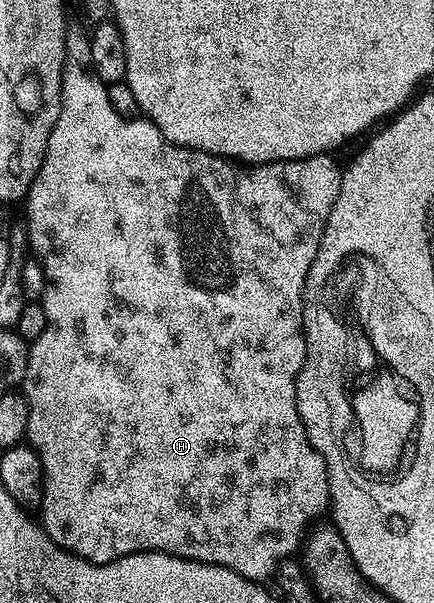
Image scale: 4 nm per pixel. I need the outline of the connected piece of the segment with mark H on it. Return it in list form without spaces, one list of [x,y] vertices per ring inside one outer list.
[[[67,24],[66,34],[64,35],[60,115],[56,115],[56,127],[52,127],[52,135],[48,135],[48,147],[44,159],[40,163],[40,171],[32,183],[30,192],[24,198],[24,206],[26,205],[24,232],[28,238],[29,248],[34,248],[33,256],[41,263],[42,270],[46,272],[46,292],[40,301],[46,312],[46,326],[44,327],[44,335],[40,335],[40,339],[36,339],[30,345],[30,358],[28,359],[24,382],[24,396],[28,403],[28,427],[26,428],[25,440],[31,449],[37,451],[42,464],[42,504],[40,506],[42,517],[40,516],[40,524],[47,535],[61,549],[66,549],[77,557],[83,557],[85,561],[91,561],[97,565],[103,565],[133,553],[171,553],[189,561],[203,561],[205,565],[228,567],[232,571],[244,575],[249,581],[262,583],[265,582],[265,577],[267,579],[273,578],[274,570],[277,569],[280,562],[299,552],[304,541],[304,534],[307,532],[306,524],[313,517],[318,517],[321,513],[325,514],[330,504],[330,476],[320,451],[316,451],[316,447],[312,447],[304,423],[298,414],[296,379],[299,371],[304,367],[304,359],[306,358],[306,334],[302,328],[302,296],[306,286],[306,276],[312,267],[312,259],[316,259],[316,251],[320,247],[320,239],[324,235],[328,215],[332,215],[332,203],[336,203],[336,195],[340,195],[342,169],[333,161],[335,159],[333,156],[325,153],[312,155],[308,159],[245,166],[237,161],[227,161],[225,157],[217,157],[211,153],[180,147],[176,143],[169,142],[151,121],[145,119],[129,121],[128,118],[121,117],[118,114],[117,107],[114,106],[113,99],[110,98],[109,91],[111,90],[108,85],[91,68],[90,36],[91,34],[85,24]]]

